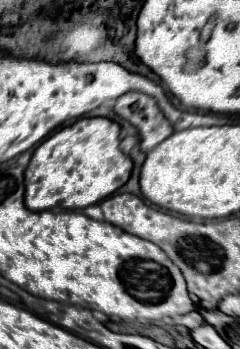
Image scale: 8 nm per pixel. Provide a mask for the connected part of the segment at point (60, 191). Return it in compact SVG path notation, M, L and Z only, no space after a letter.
M80 118L70 126L64 126L48 140L44 140L32 154L30 164L24 170L24 204L28 210L50 210L54 206L66 210L82 210L98 204L126 184L132 172L132 160L120 150L120 126L108 118Z

